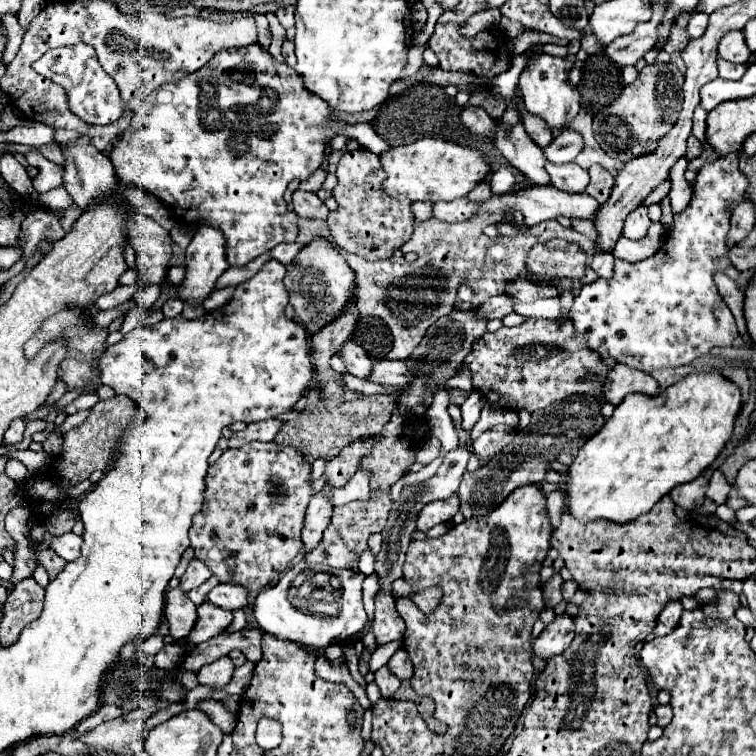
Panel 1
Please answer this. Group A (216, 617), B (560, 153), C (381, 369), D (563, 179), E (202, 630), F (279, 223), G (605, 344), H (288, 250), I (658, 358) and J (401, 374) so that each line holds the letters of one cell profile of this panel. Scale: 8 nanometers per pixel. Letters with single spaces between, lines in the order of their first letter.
A E
B
C J
D
F
G I
H

